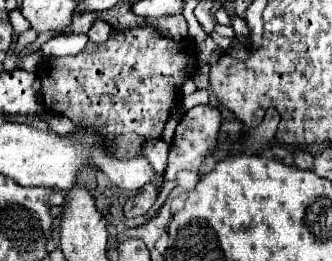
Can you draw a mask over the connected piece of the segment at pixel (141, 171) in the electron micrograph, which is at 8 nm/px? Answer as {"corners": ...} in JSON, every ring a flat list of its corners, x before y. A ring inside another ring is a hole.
{"corners":[[101,151,93,153,93,163,109,177,109,181,121,189,141,189,147,181,157,181,157,187,161,187,163,177,157,175,151,165,145,159,133,157,133,159,115,159,107,157]]}

